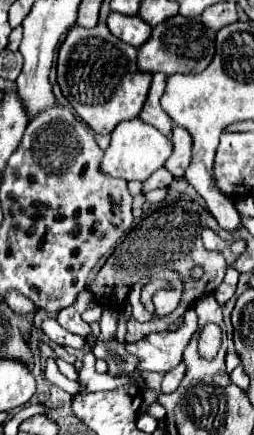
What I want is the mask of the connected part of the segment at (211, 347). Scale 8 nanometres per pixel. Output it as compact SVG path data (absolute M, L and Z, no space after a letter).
M212 323L212 333L207 333L206 341L198 345L200 355L207 360L213 359L221 346L221 337L221 329Z

